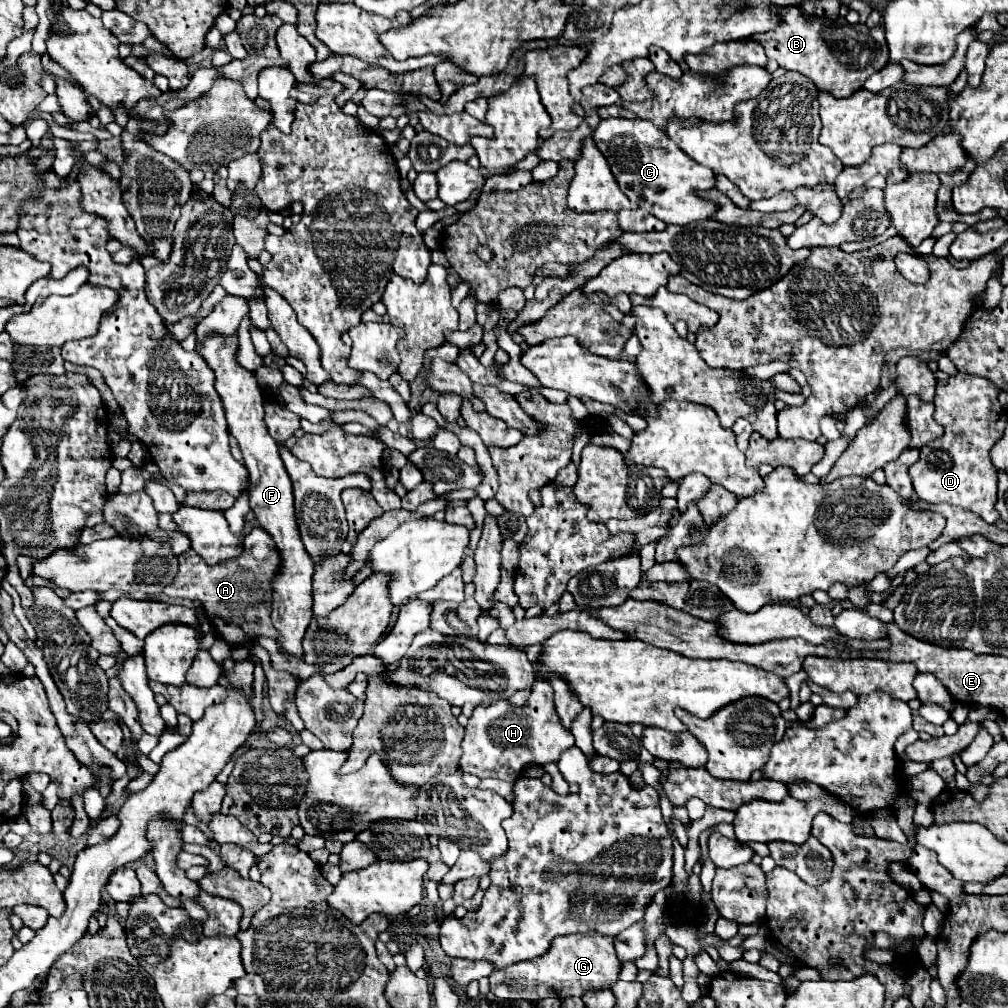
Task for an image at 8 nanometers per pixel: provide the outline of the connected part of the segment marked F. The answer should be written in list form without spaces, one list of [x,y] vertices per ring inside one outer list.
[[[207,335],[201,341],[201,357],[207,361],[207,365],[215,371],[215,389],[223,399],[225,411],[227,411],[227,423],[231,435],[237,439],[245,467],[249,471],[249,507],[259,521],[259,525],[271,535],[277,551],[281,551],[281,571],[275,575],[271,589],[271,621],[275,629],[279,631],[277,645],[279,651],[293,655],[297,659],[303,659],[303,635],[309,627],[309,621],[313,617],[313,561],[309,553],[305,551],[300,538],[299,529],[295,517],[294,496],[292,482],[289,475],[285,475],[285,467],[279,457],[277,443],[269,437],[265,423],[263,423],[263,389],[259,387],[255,373],[241,367],[237,363],[237,347],[239,339],[237,335]]]

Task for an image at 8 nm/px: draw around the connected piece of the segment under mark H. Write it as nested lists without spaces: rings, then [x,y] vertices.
[[[535,681],[525,707],[513,707],[505,699],[475,707],[473,717],[465,727],[463,757],[459,761],[459,769],[463,773],[473,773],[479,779],[497,777],[515,783],[529,763],[555,763],[561,751],[569,747],[573,747],[573,733],[561,727],[561,719],[553,707],[551,683]]]

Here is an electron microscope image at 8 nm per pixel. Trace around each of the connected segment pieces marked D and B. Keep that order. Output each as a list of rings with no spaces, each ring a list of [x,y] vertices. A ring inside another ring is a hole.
[[[951,375],[945,381],[937,383],[935,393],[935,421],[945,427],[945,433],[941,439],[935,439],[933,443],[927,443],[921,447],[921,459],[909,467],[909,475],[913,477],[913,487],[919,499],[927,503],[949,503],[959,505],[963,509],[969,509],[983,517],[987,523],[995,523],[999,519],[995,503],[997,503],[997,467],[993,467],[989,459],[989,451],[997,439],[1001,439],[1007,423],[1007,411],[999,403],[999,387],[995,383],[989,383],[989,379],[979,375]]]
[[[785,9],[781,25],[777,25],[769,33],[757,33],[751,39],[761,43],[767,57],[775,59],[781,67],[795,69],[813,79],[819,91],[829,91],[835,97],[849,97],[863,87],[869,75],[881,71],[881,67],[887,67],[889,63],[889,49],[885,43],[883,27],[873,27],[873,39],[869,35],[869,41],[861,39],[859,33],[865,31],[857,29],[859,27],[851,25],[851,45],[847,45],[847,63],[837,63],[837,55],[833,55],[833,49],[829,47],[829,19],[815,17],[807,21],[797,9]]]

